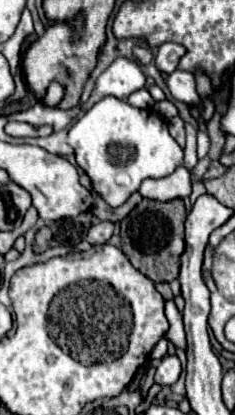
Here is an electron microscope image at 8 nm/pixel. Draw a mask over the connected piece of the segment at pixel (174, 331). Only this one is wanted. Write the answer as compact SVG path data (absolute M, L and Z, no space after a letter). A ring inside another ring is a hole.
M169 300L165 304L165 314L167 314L167 320L169 320L167 338L175 344L175 348L187 350L187 336L185 336L185 330L183 330L183 316L177 310L177 306L175 306L173 300Z

